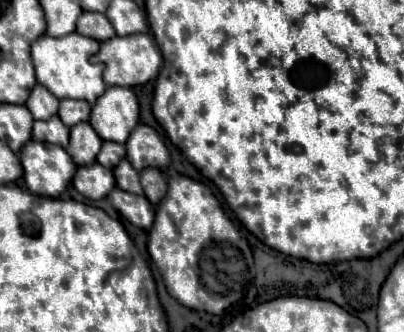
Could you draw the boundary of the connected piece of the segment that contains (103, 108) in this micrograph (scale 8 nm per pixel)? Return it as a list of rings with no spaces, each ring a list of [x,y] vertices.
[[[107,86],[95,100],[89,122],[103,140],[125,144],[129,132],[139,122],[139,102],[135,92],[127,86]]]

